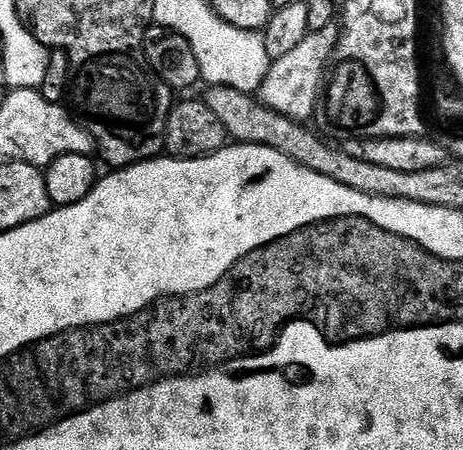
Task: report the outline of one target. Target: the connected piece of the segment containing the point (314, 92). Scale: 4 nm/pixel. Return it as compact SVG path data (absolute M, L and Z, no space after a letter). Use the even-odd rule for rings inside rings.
M336 26L322 31L310 31L307 38L299 41L299 45L295 45L295 49L287 53L287 57L272 60L259 92L259 101L262 105L271 108L275 113L283 113L283 117L288 119L309 121L317 103L319 107L319 100L323 95L323 84L327 79L327 68L335 55L338 34ZM325 66L327 66L326 71Z

